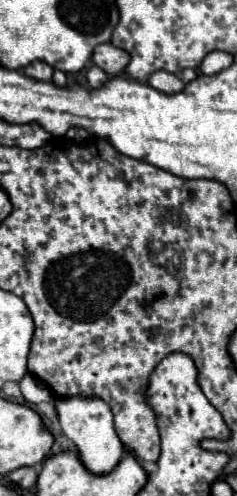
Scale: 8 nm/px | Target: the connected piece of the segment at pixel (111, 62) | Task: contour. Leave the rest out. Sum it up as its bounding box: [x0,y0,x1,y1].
[92,43,130,77]

